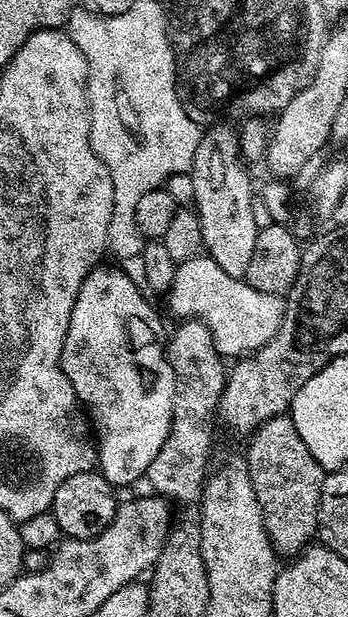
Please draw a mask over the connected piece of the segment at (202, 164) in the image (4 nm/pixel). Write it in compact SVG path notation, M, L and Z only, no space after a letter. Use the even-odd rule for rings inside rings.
M203 133L194 157L194 168L188 175L189 181L194 181L192 206L198 212L205 253L233 278L242 278L245 275L260 229L254 215L256 195L250 187L248 171L250 170L239 154L237 133Z

